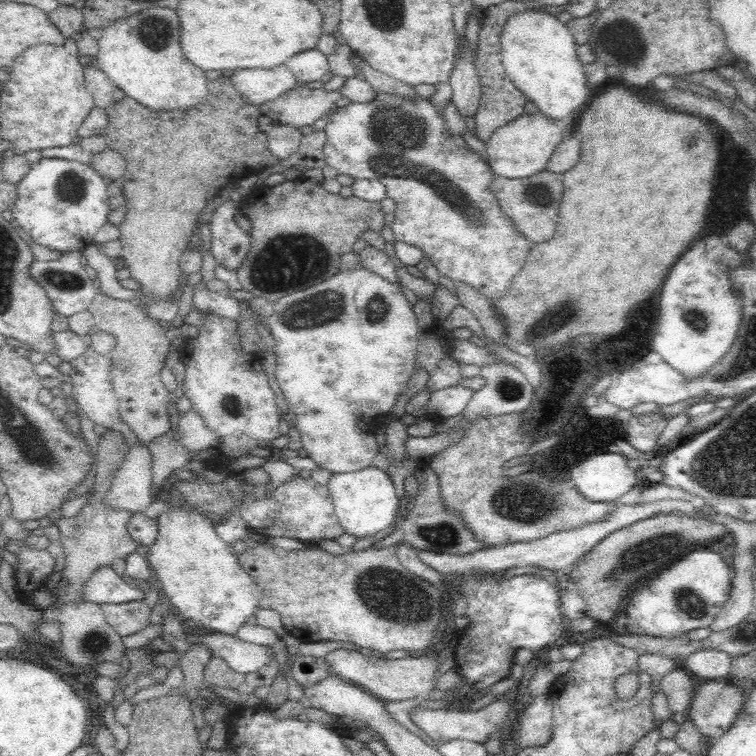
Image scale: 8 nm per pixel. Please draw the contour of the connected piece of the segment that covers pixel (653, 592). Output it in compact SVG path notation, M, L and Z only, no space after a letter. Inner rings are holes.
M712 550L702 552L690 552L682 560L674 562L670 568L662 570L658 576L654 576L650 582L646 582L630 600L626 606L626 618L630 620L630 632L634 634L650 634L650 636L664 636L664 638L680 638L684 632L696 630L696 628L710 628L726 602L732 594L732 570L724 562L724 558Z

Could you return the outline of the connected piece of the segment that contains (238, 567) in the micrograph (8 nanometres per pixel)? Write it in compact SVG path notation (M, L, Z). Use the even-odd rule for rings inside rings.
M172 504L172 512L158 518L158 528L160 528L158 540L150 546L146 560L156 576L156 582L160 584L160 594L166 596L168 604L178 612L178 616L184 622L196 622L198 626L208 628L212 632L236 636L238 628L244 626L244 620L258 612L262 602L262 592L258 590L252 576L246 574L238 556L232 554L228 544L214 534L212 530L214 524L216 520L200 512L194 512L194 508L190 506Z

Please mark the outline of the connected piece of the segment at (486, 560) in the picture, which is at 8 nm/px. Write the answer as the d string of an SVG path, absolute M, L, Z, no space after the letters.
M662 502L662 504L638 504L638 506L628 506L628 504L620 504L616 508L612 508L612 516L602 522L602 524L590 524L584 528L576 528L576 530L566 530L566 532L556 532L554 536L546 536L542 540L532 540L532 542L514 542L514 544L506 544L506 546L496 546L496 548L484 548L484 550L476 550L470 554L448 554L448 552L430 552L430 550L418 550L418 556L424 564L432 566L434 570L442 572L442 574L462 574L462 576L484 576L484 574L498 574L498 572L508 572L510 568L516 566L540 566L544 570L562 570L562 572L570 572L572 566L590 552L590 548L600 542L602 538L606 538L610 532L618 532L618 528L624 528L632 522L656 516L656 514L666 514L666 512L692 512L692 504L690 502Z

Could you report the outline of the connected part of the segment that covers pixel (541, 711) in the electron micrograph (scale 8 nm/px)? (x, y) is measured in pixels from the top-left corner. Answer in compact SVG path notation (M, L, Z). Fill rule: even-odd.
M540 694L532 700L526 708L524 718L520 718L518 726L518 744L528 746L542 746L552 736L552 722L554 722L554 702L550 694Z

